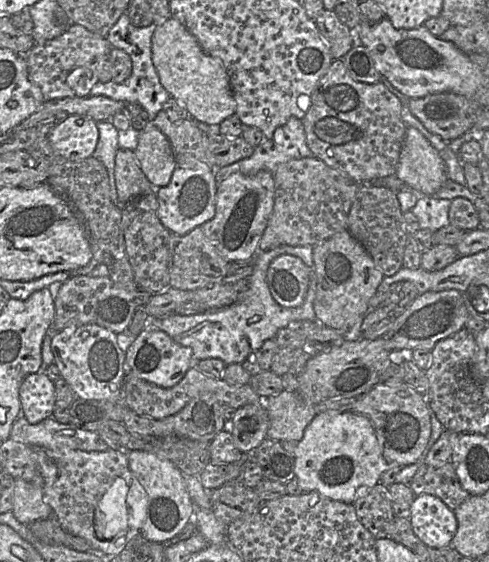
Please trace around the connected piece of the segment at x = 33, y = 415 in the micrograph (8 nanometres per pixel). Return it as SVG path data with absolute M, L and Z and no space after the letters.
M46 373L27 375L19 388L21 414L30 424L52 417L56 402L55 381Z

